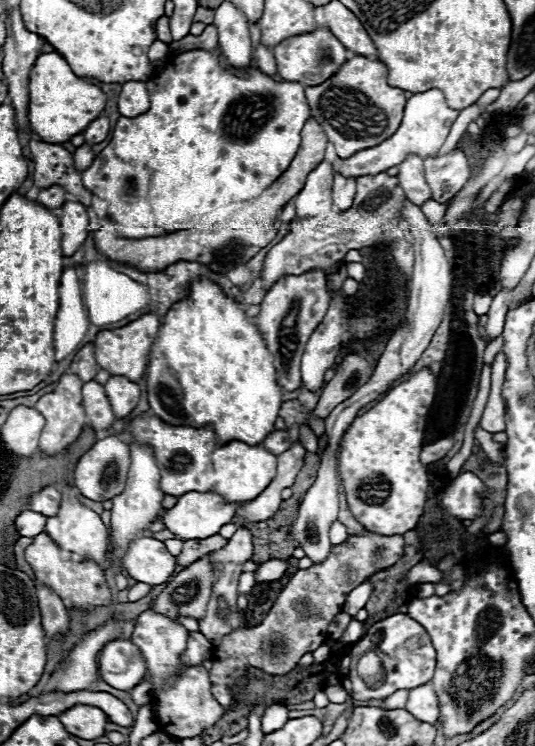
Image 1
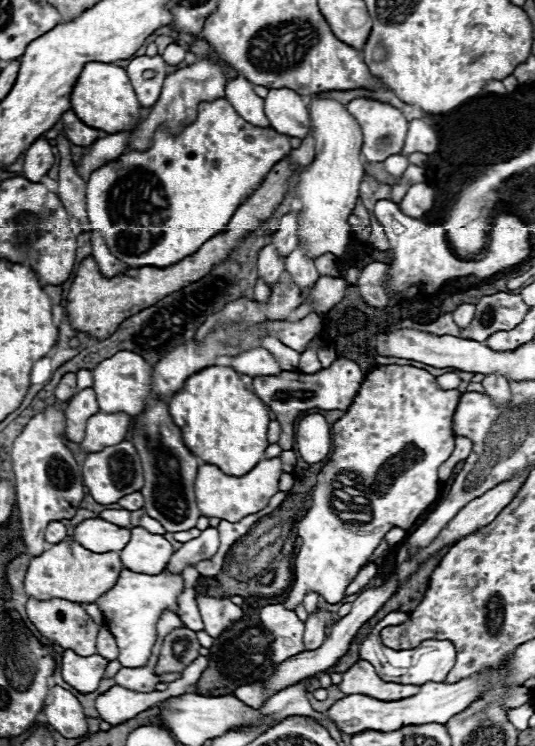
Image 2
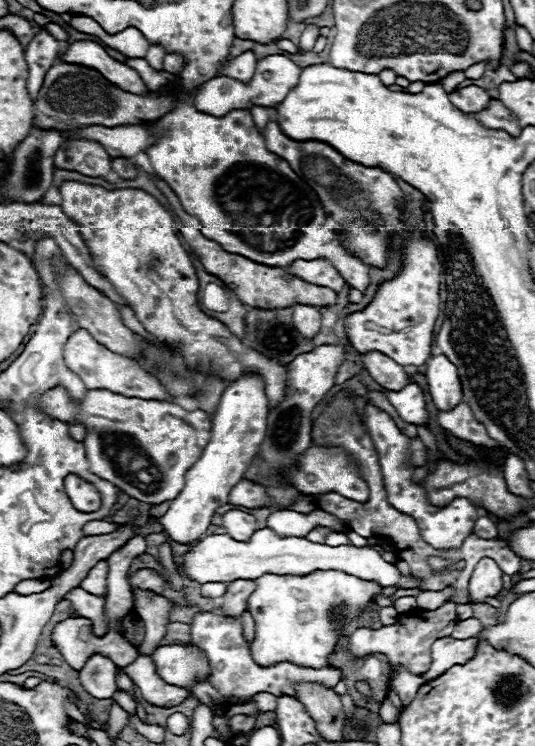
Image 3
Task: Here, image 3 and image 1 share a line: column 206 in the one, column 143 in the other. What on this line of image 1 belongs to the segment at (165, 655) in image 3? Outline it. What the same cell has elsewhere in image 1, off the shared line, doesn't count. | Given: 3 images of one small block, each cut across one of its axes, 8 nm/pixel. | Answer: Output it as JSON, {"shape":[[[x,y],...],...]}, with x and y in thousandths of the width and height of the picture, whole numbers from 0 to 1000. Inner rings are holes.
{"shape":[[[239,858],[202,861],[183,879],[183,898],[198,917],[221,925],[247,925],[265,914],[273,890],[262,871]]]}

